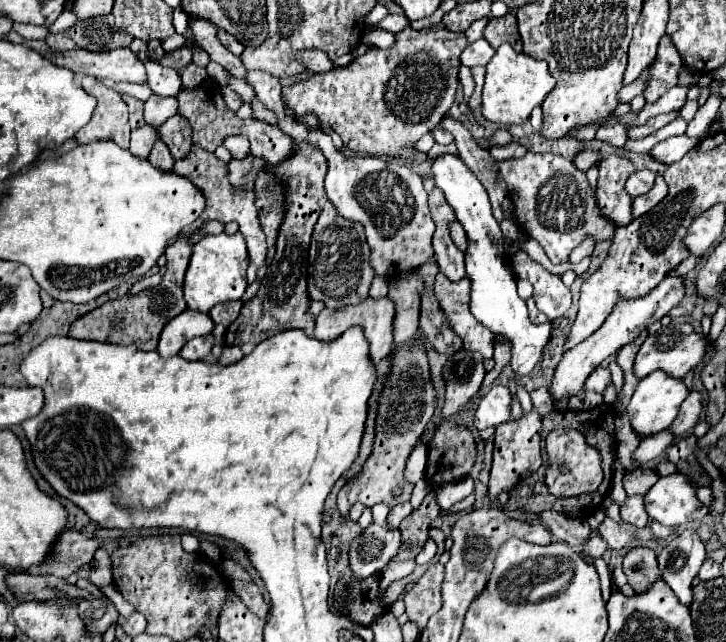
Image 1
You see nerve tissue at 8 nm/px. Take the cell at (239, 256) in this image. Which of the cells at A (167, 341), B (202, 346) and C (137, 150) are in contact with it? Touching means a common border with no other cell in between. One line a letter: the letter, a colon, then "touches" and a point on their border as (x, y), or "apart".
A: touches (197, 311)
B: apart
C: apart

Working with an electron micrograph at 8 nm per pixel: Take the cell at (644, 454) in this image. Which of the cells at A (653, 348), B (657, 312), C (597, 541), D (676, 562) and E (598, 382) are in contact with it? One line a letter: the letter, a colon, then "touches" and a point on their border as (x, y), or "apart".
A: apart
B: apart
C: apart
D: apart
E: apart

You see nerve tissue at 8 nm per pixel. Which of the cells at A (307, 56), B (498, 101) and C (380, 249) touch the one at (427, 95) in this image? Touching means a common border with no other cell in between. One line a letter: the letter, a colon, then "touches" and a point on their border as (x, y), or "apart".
A: touches (325, 71)
B: apart
C: touches (400, 159)

